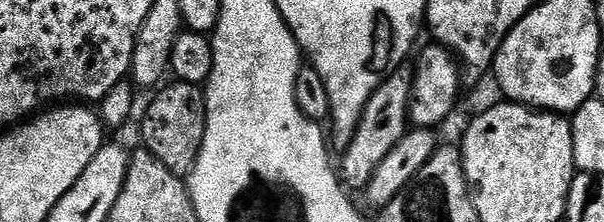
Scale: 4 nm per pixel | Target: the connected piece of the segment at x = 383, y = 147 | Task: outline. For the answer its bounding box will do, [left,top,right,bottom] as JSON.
[340,67,413,190]

